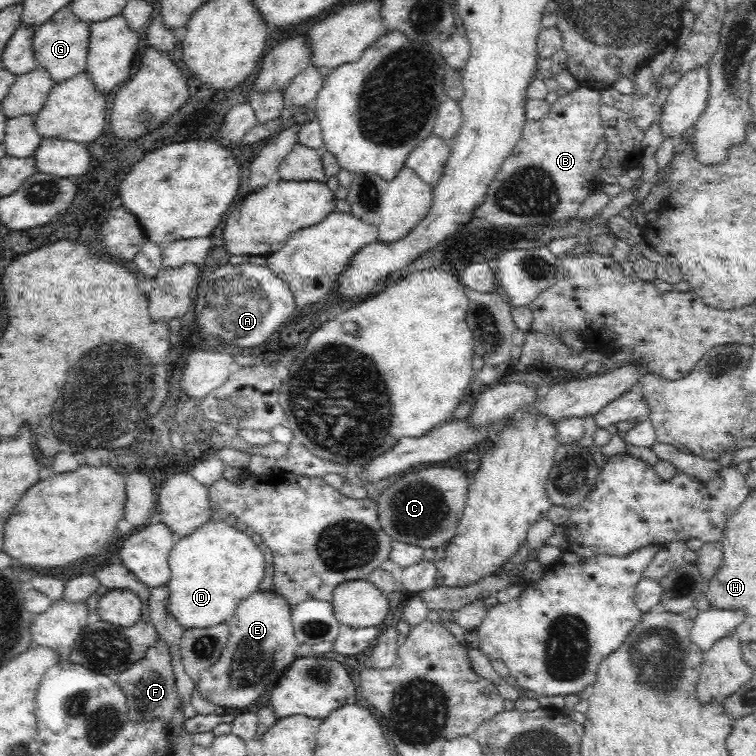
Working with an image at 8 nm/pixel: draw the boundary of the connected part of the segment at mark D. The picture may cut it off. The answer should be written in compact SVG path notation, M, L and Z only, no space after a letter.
M211 520L176 541L170 552L170 613L186 629L210 628L230 620L238 602L260 590L269 562L267 550L252 540L249 531L238 530L223 520Z

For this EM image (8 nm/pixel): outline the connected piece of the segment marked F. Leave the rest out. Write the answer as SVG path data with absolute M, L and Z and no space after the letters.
M158 635L156 640L146 649L144 658L132 664L118 679L118 685L124 689L128 699L128 717L136 721L147 721L152 717L169 722L174 709L178 707L180 697L176 688L175 666L170 645Z

